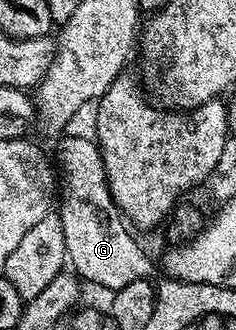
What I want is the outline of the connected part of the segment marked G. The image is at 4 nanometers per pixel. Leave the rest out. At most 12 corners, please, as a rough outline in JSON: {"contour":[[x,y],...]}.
{"contour":[[96,141],[53,158],[66,259],[108,292],[153,264],[110,194]]}

